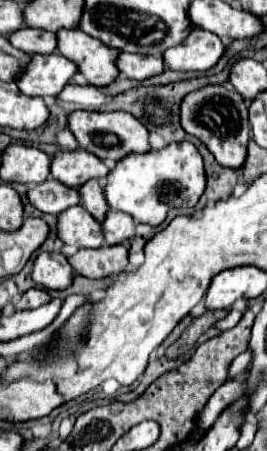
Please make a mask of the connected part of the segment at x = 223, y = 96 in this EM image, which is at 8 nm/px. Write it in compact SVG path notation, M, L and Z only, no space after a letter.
M203 87L193 95L187 95L181 103L181 125L183 129L197 137L223 167L239 169L245 165L247 145L251 141L249 113L243 97L229 87Z

